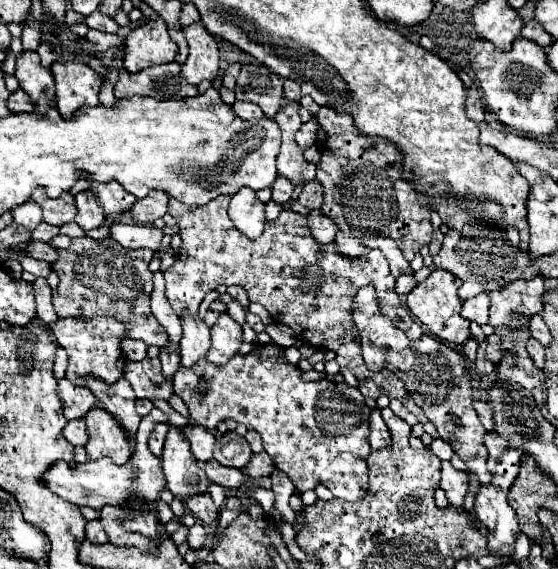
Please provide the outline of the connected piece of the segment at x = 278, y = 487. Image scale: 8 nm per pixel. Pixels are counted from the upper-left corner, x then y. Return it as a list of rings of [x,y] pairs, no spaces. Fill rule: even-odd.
[[[275,469],[271,473],[271,481],[273,481],[273,493],[275,493],[275,509],[281,513],[283,521],[291,523],[295,521],[295,511],[289,507],[289,497],[295,493],[295,487],[291,483],[291,479],[287,475],[283,475],[279,469]]]

